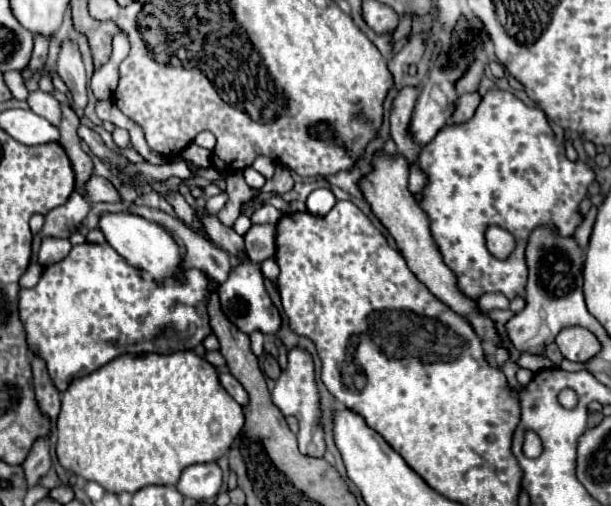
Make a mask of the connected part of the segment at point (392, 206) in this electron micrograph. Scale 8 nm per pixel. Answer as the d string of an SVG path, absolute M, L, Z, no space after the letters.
M379 155L375 161L373 173L369 177L361 179L361 189L365 193L365 199L371 205L373 213L379 217L379 221L389 229L401 255L405 257L409 269L417 275L417 279L449 309L453 309L457 315L465 317L483 343L495 345L495 351L491 355L487 355L487 361L489 361L489 365L501 369L509 361L509 349L499 345L501 337L499 337L499 331L495 329L495 321L489 319L489 315L479 311L477 301L467 301L467 297L459 297L459 289L455 289L455 273L451 273L451 269L447 269L447 265L443 265L443 255L439 253L439 249L435 249L435 241L431 237L431 227L429 227L431 225L429 217L427 217L427 213L423 213L419 201L407 189L407 175L409 175L409 165L401 155L397 159Z

